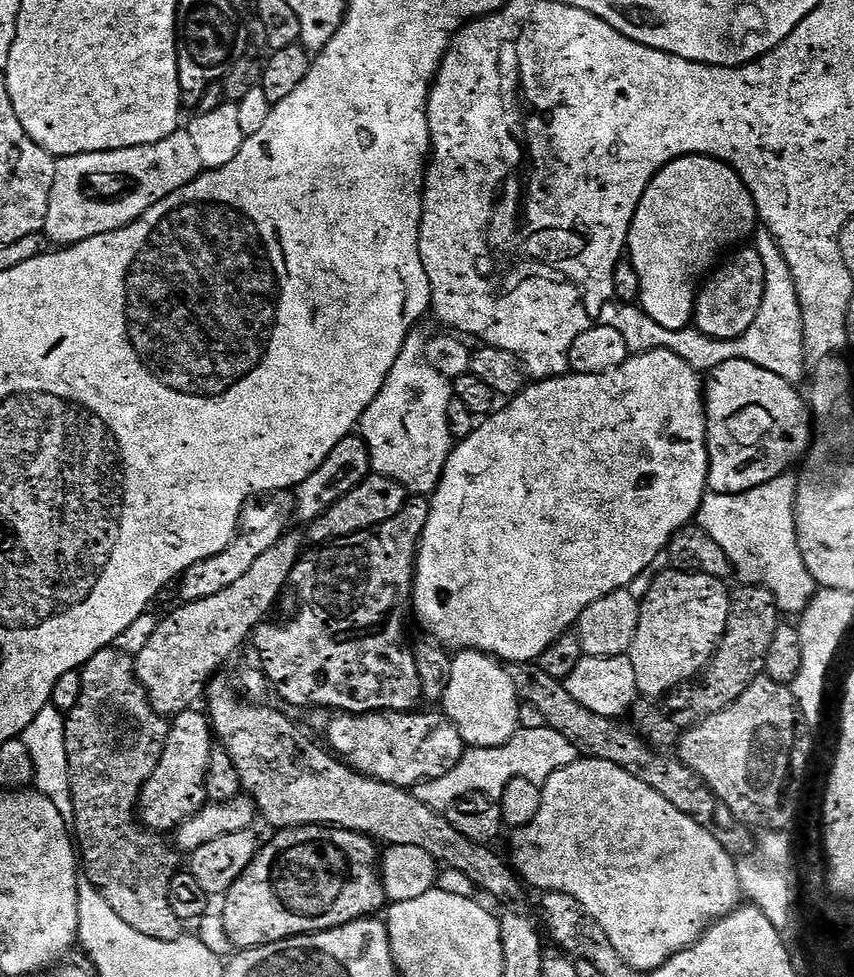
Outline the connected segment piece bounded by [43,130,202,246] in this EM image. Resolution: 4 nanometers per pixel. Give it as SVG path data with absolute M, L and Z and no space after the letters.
M177 130L170 138L146 146L123 148L113 152L87 152L77 156L57 159L54 174L54 190L50 190L50 210L46 210L46 226L43 235L56 246L71 246L98 234L124 228L138 219L150 206L162 202L174 190L186 186L200 175L202 169L198 153L187 130Z

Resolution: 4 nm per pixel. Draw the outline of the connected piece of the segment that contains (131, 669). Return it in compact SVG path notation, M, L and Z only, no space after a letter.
M116 646L106 647L94 654L79 669L79 673L82 678L82 698L78 698L78 706L66 714L64 725L66 754L70 758L70 790L74 802L74 818L70 826L74 831L83 879L90 881L102 898L110 902L114 914L118 914L126 926L134 926L134 930L146 934L147 938L158 938L162 942L178 940L185 935L186 924L170 906L170 882L181 867L181 857L169 841L169 845L164 841L167 839L163 835L144 827L138 819L140 792L162 758L169 721L152 709L146 690L136 677L133 657L119 652Z

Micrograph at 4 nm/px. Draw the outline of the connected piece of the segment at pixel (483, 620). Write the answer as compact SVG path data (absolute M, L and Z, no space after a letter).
M650 350L629 355L628 360L622 362L622 366L618 366L614 370L606 370L606 374L565 374L555 376L552 380L536 380L529 383L523 392L511 397L505 404L508 405L504 409L501 407L499 410L493 411L491 416L481 419L477 423L476 429L465 440L459 441L453 447L452 453L448 455L448 461L443 474L440 475L436 491L430 497L430 518L426 522L426 530L420 536L420 549L416 551L416 576L412 579L410 608L414 616L416 612L417 622L432 635L429 637L445 649L483 652L485 656L491 656L497 661L518 664L539 661L543 651L575 625L576 619L582 614L582 610L586 610L586 606L590 606L590 602L598 602L598 598L606 598L606 594L632 586L632 583L659 556L665 555L668 543L672 541L672 535L678 530L689 527L695 521L696 511L700 508L700 503L708 488L708 424L704 420L704 390L701 373L686 366L686 362L682 362L682 358L678 358L678 354L674 354L670 350Z

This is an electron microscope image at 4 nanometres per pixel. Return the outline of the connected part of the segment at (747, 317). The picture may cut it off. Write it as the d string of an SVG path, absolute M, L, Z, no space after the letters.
M741 247L727 259L705 279L709 280L704 285L699 285L696 294L694 326L715 340L733 340L746 334L746 330L754 326L758 310L762 310L762 298L766 290L766 266L762 266L762 258L758 258L755 247Z

